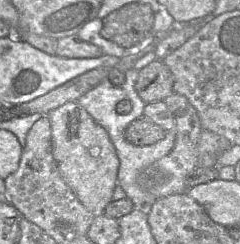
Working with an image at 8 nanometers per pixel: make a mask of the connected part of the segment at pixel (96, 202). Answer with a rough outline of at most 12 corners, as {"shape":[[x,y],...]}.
{"shape":[[78,103],[48,114],[60,175],[95,217],[113,201],[120,161]]}

